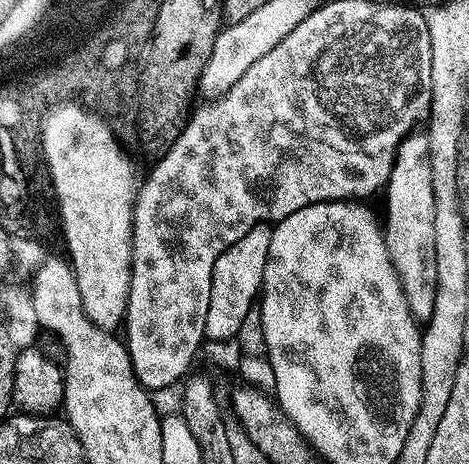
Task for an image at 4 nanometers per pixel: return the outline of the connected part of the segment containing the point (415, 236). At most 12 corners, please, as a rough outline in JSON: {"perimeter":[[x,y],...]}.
{"perimeter":[[425,133],[386,181],[386,251],[408,308],[436,305],[432,164]]}

